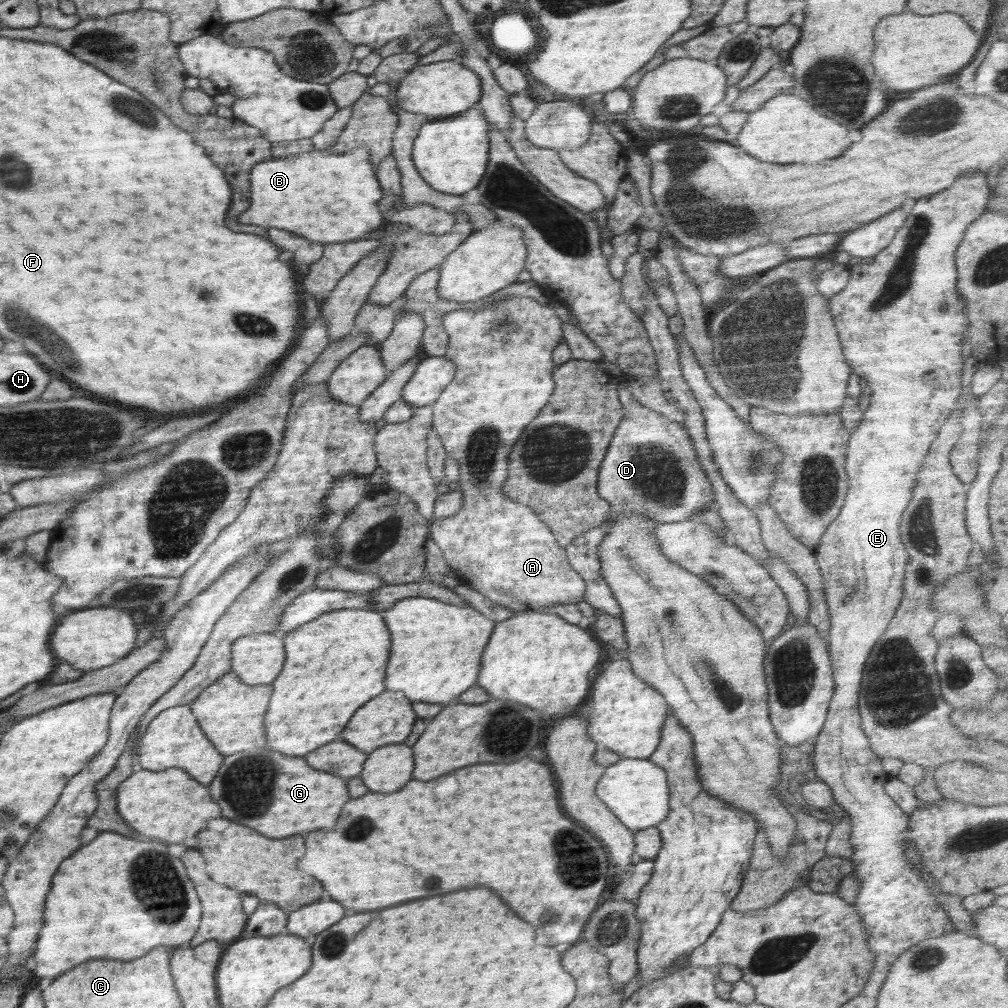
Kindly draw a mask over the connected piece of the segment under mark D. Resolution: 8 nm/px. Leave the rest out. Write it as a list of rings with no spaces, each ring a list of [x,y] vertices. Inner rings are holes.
[[[626,379],[621,382],[618,398],[624,407],[624,419],[620,422],[598,472],[597,493],[600,498],[611,504],[611,508],[620,513],[644,513],[652,521],[673,523],[693,520],[694,515],[708,507],[715,499],[710,480],[700,466],[698,454],[690,440],[687,429],[678,422],[671,422],[658,412],[646,408],[632,396]]]

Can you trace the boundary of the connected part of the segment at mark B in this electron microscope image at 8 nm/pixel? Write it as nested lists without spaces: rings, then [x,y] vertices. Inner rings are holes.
[[[354,148],[343,153],[336,153],[328,149],[302,152],[298,156],[286,158],[273,158],[256,164],[251,169],[250,176],[250,180],[252,180],[252,206],[243,213],[244,216],[240,216],[240,222],[242,224],[256,224],[256,226],[260,224],[262,228],[272,226],[272,228],[290,230],[294,234],[300,234],[308,240],[316,240],[317,243],[324,245],[366,237],[384,221],[383,213],[379,209],[379,200],[382,200],[384,193],[382,193],[383,190],[378,183],[376,169],[369,159],[370,150],[368,148]]]

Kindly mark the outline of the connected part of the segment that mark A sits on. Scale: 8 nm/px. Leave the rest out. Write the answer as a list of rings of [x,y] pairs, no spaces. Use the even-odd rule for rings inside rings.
[[[506,296],[498,302],[494,302],[490,308],[474,308],[474,309],[458,309],[442,313],[443,327],[448,333],[448,348],[444,357],[452,361],[456,365],[454,370],[454,378],[444,387],[440,396],[431,404],[433,412],[433,428],[439,434],[441,442],[445,448],[446,454],[454,458],[459,464],[460,479],[459,490],[462,492],[464,504],[460,507],[460,511],[456,515],[444,518],[433,518],[427,527],[430,538],[434,540],[434,544],[442,550],[444,560],[448,566],[453,569],[460,577],[462,583],[468,585],[472,590],[480,592],[482,596],[486,596],[488,600],[508,608],[508,610],[516,610],[521,613],[527,610],[541,611],[546,613],[550,608],[558,606],[558,604],[577,604],[584,598],[586,585],[582,577],[570,566],[566,556],[565,548],[560,547],[556,543],[554,533],[548,528],[548,524],[540,520],[538,513],[530,507],[524,506],[512,499],[506,497],[500,488],[504,484],[504,480],[508,478],[508,456],[512,452],[512,447],[516,444],[516,440],[520,438],[524,428],[536,419],[538,413],[548,402],[550,395],[553,393],[555,384],[552,380],[552,373],[556,369],[556,364],[552,362],[552,351],[563,338],[562,321],[556,315],[554,309],[550,305],[542,304],[534,298],[524,298],[524,296]]]

